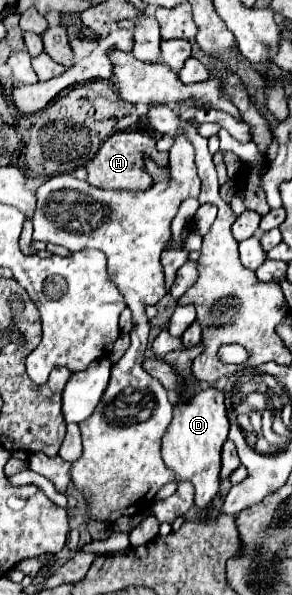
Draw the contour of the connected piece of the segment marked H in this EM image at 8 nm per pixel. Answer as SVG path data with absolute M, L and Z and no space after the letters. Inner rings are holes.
M119 131L103 141L99 153L87 163L87 181L101 189L135 189L143 191L153 183L153 177L145 169L145 159L159 163L159 167L167 165L167 153L155 149L155 139L141 131Z

